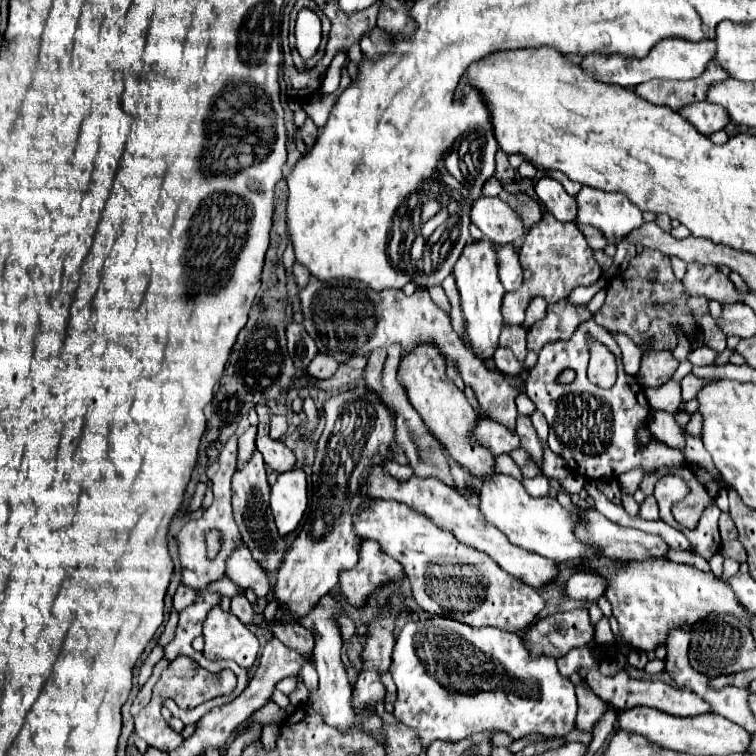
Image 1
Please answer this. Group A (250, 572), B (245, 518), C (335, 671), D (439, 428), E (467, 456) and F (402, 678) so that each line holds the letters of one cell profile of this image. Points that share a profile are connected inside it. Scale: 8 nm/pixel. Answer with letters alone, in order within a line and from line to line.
A
B
C
D E
F

